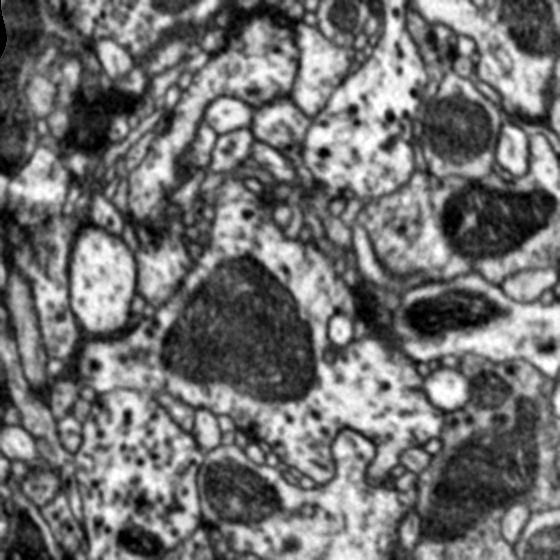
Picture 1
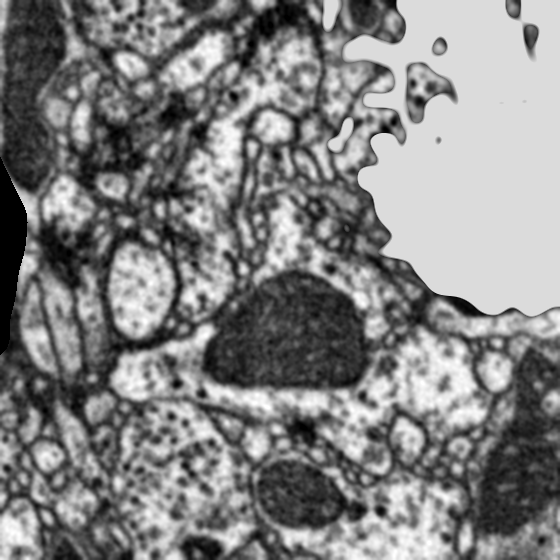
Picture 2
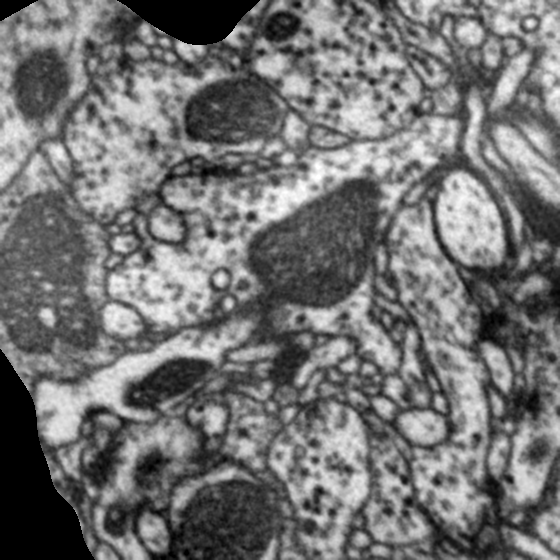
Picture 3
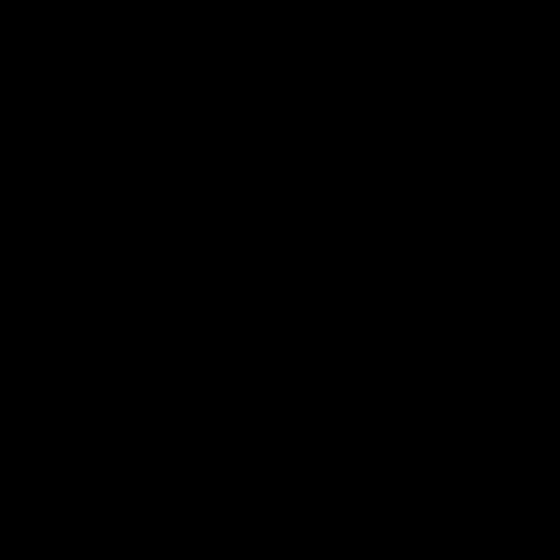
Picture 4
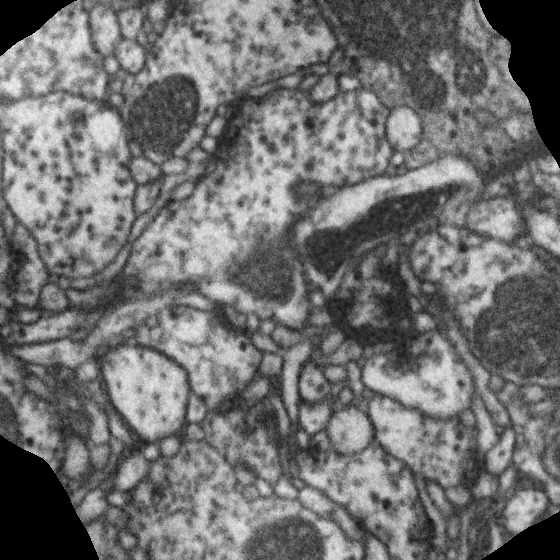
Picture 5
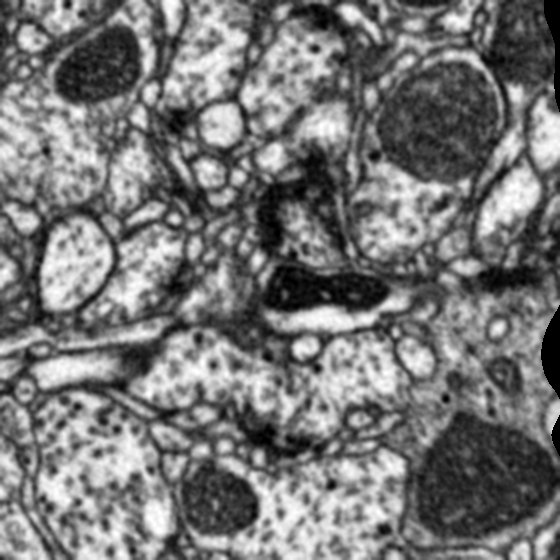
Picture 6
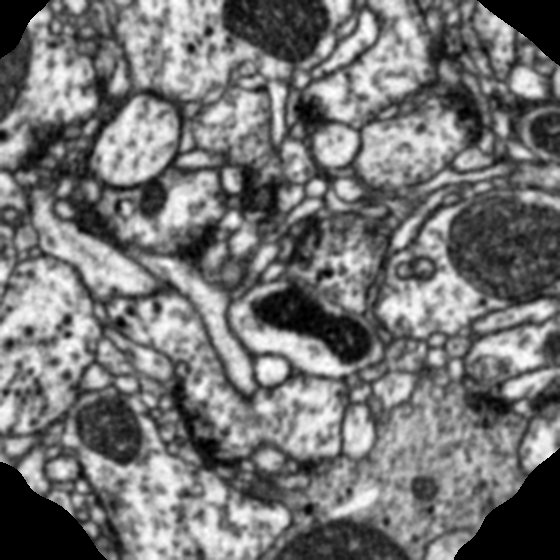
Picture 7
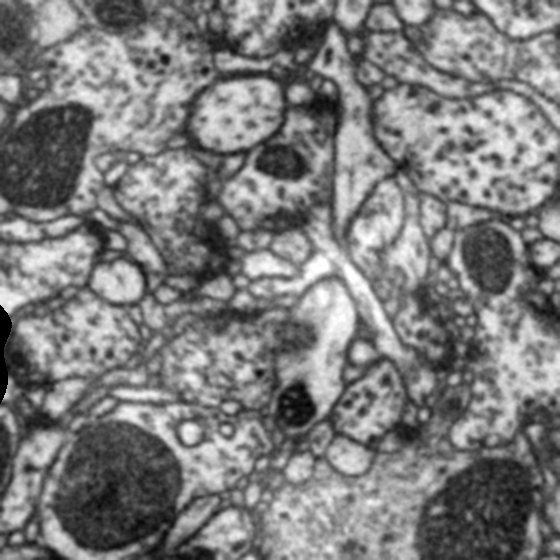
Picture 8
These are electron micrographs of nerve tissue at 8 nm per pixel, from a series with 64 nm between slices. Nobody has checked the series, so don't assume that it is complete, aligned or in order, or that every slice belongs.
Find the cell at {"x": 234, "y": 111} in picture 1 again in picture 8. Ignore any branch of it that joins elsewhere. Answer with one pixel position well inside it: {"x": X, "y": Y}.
{"x": 120, "y": 282}

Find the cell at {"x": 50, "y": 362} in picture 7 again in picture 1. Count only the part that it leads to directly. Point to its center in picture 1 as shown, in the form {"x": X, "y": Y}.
{"x": 138, "y": 485}

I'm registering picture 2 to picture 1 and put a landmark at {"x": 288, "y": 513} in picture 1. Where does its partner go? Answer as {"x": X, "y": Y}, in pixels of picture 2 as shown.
{"x": 344, "y": 511}

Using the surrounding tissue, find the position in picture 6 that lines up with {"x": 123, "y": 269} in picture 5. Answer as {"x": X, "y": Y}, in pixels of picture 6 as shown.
{"x": 102, "y": 378}

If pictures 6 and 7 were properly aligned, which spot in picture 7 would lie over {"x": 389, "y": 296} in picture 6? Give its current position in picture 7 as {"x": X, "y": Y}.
{"x": 374, "y": 358}

